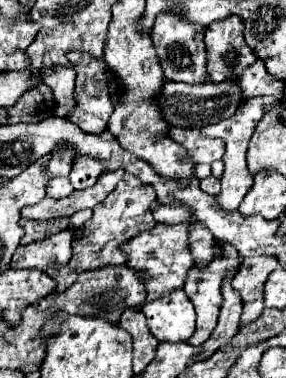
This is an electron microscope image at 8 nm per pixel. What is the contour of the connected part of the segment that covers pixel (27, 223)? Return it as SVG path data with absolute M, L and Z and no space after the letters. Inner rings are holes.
M65 216L55 220L21 220L21 226L25 228L25 236L21 238L21 244L31 244L47 238L47 230L67 230L69 218Z

